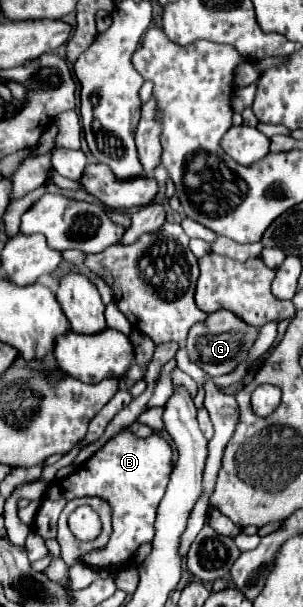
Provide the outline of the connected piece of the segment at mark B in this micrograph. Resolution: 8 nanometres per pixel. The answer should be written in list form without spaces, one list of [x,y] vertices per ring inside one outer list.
[[[121,432],[115,438],[111,438],[103,448],[99,448],[83,466],[79,466],[73,476],[63,480],[55,478],[49,484],[33,526],[43,538],[55,538],[57,518],[69,500],[81,496],[99,496],[107,500],[115,512],[115,530],[111,534],[107,548],[97,554],[87,554],[85,562],[93,568],[117,570],[131,560],[133,552],[143,542],[153,540],[155,512],[165,494],[171,470],[173,470],[171,446],[165,438],[157,434],[149,438],[137,438],[129,432]]]

